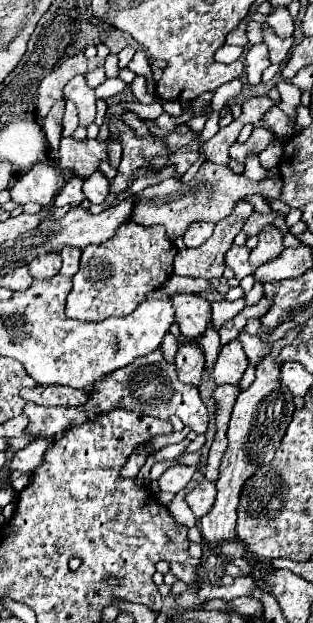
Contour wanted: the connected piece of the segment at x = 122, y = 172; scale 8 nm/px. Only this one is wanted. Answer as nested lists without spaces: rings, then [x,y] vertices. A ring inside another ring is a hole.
[[[113,117],[109,121],[109,131],[123,141],[123,159],[117,167],[117,177],[111,183],[113,193],[121,193],[131,183],[131,173],[139,167],[149,167],[149,157],[163,153],[165,147],[157,139],[137,139],[131,133],[131,127],[123,123],[121,117]]]

